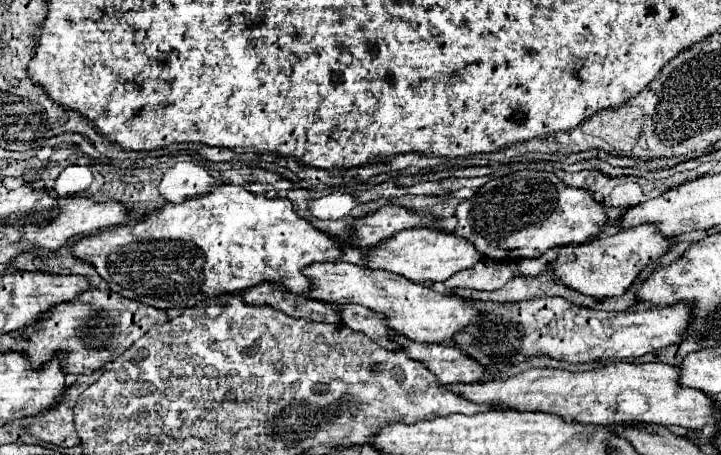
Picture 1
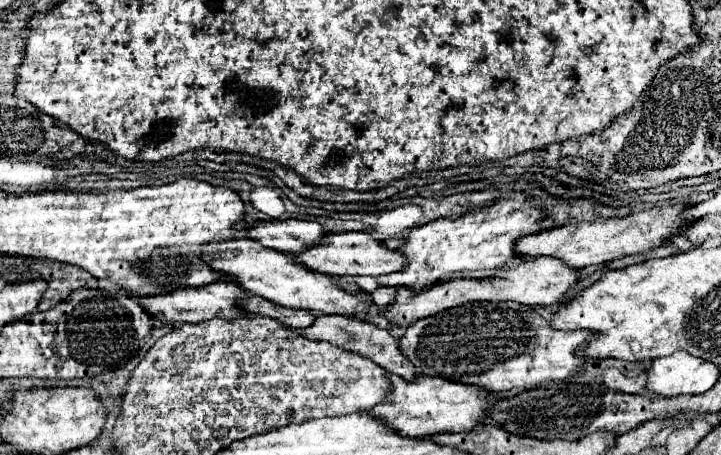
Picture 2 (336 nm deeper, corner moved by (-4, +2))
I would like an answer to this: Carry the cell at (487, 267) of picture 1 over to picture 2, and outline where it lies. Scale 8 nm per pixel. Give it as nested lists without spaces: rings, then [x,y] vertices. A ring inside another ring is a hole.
[[[378,288],[370,294],[370,302],[376,306],[384,306],[394,300],[394,294],[396,294],[396,288]]]

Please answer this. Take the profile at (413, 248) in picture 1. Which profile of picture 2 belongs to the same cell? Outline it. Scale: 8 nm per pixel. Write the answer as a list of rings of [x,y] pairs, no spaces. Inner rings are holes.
[[[368,232],[326,234],[324,242],[320,242],[320,246],[308,246],[308,250],[304,250],[304,254],[296,254],[296,256],[300,256],[300,262],[304,262],[304,266],[308,266],[308,270],[322,270],[322,274],[332,274],[332,276],[344,276],[344,274],[346,276],[382,276],[382,274],[398,272],[406,266],[406,258],[400,252],[382,246]]]

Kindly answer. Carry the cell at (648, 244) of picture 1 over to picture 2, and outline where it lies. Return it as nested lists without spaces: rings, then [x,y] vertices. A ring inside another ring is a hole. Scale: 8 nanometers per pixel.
[[[542,256],[536,260],[528,260],[522,262],[520,266],[500,272],[492,278],[462,278],[462,276],[448,276],[442,278],[440,282],[426,286],[424,290],[408,290],[408,288],[398,288],[396,290],[396,298],[392,300],[392,304],[388,304],[386,308],[380,308],[380,316],[386,318],[390,324],[406,328],[412,324],[412,320],[420,320],[420,318],[428,318],[432,314],[444,312],[448,308],[454,306],[462,306],[466,302],[504,302],[504,300],[512,300],[518,304],[526,304],[526,306],[550,306],[556,304],[564,298],[564,294],[578,282],[578,272],[568,268],[564,262],[550,258],[550,256]]]

